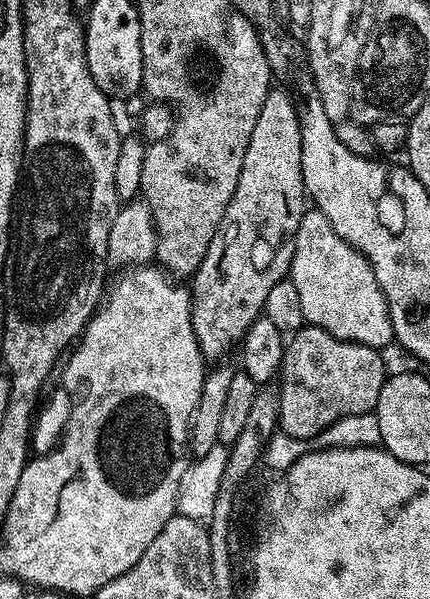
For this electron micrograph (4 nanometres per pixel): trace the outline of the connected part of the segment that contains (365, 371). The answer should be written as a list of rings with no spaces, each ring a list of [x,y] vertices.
[[[309,324],[302,329],[293,331],[294,338],[285,343],[280,371],[282,395],[278,398],[278,418],[282,421],[281,429],[297,438],[311,438],[324,428],[328,428],[336,420],[344,416],[371,413],[380,400],[380,388],[384,388],[388,377],[386,362],[379,351],[372,346],[359,342],[345,342],[332,336],[327,330]]]

